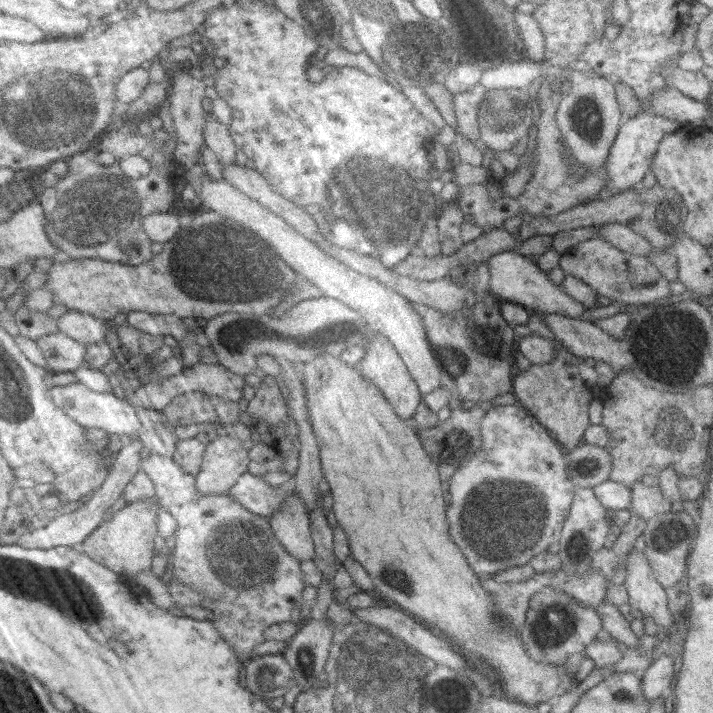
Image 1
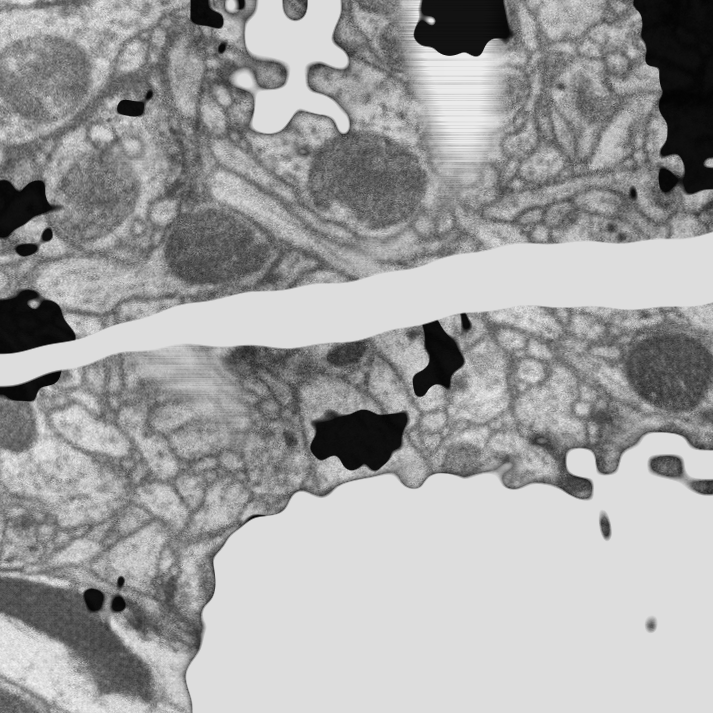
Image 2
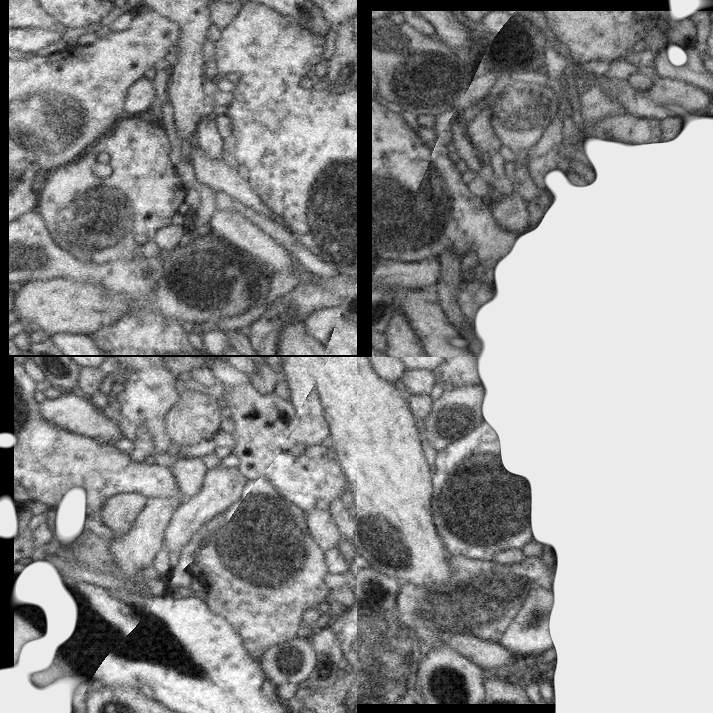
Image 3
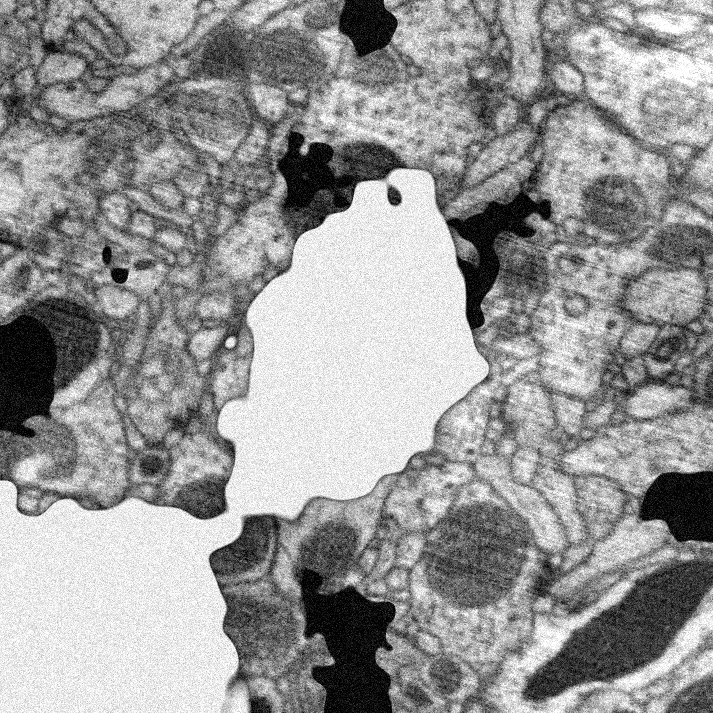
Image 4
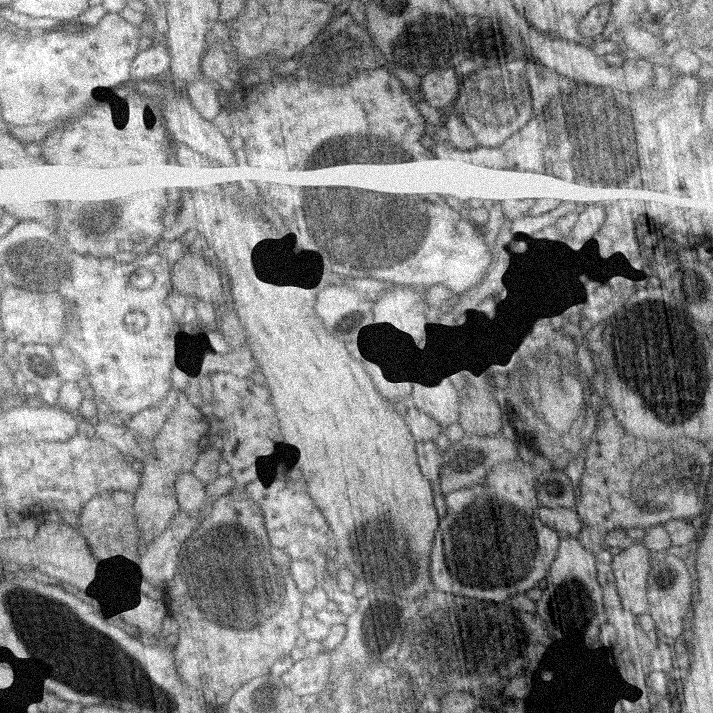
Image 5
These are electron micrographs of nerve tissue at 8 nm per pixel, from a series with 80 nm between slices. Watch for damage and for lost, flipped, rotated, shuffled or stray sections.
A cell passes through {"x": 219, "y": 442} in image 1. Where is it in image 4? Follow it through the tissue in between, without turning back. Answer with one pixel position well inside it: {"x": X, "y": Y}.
{"x": 524, "y": 501}

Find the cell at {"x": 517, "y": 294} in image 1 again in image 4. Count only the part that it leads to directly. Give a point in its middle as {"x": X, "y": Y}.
{"x": 366, "y": 162}

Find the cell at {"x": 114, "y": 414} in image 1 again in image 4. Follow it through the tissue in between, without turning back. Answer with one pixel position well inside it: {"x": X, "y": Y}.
{"x": 647, "y": 401}

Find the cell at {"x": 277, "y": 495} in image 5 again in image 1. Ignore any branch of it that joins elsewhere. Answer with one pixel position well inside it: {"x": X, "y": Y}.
{"x": 254, "y": 493}

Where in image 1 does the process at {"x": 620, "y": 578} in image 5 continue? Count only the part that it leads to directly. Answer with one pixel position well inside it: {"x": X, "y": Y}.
{"x": 644, "y": 594}

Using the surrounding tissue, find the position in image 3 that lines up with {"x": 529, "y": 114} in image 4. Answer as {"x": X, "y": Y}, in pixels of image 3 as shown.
{"x": 182, "y": 127}

